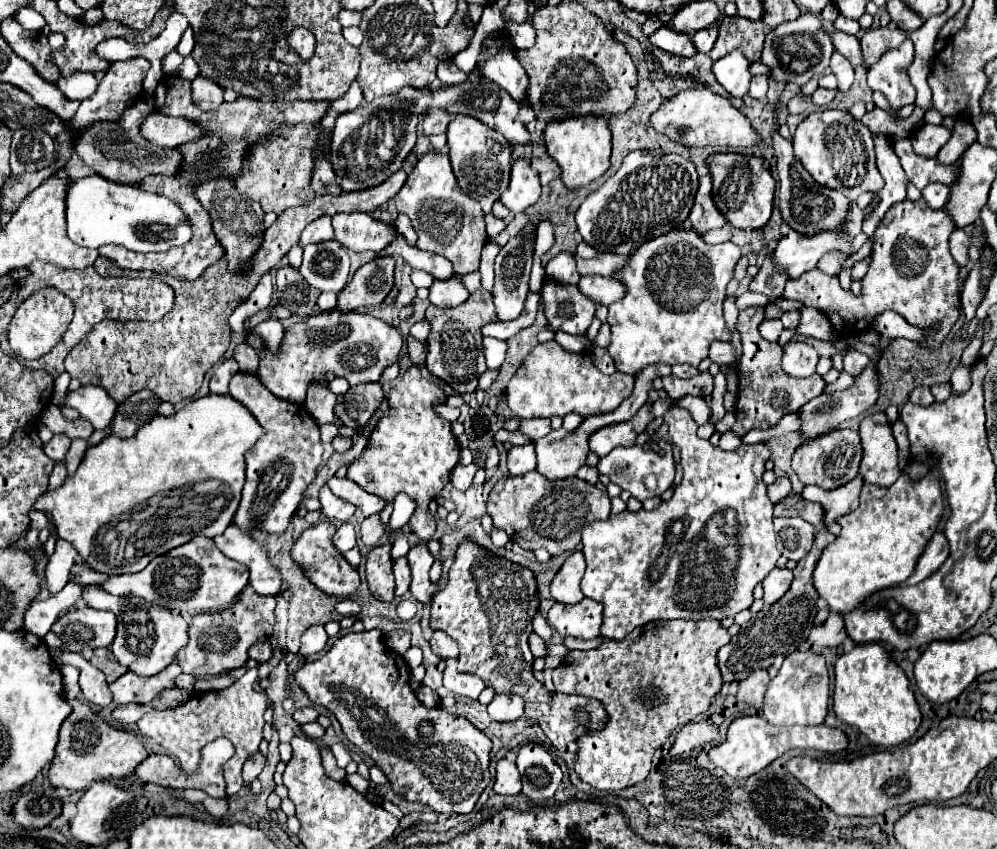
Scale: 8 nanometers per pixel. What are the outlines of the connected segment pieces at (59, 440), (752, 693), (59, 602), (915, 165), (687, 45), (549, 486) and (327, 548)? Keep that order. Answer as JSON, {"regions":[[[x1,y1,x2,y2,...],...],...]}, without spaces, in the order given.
{"regions":[[[54,434,52,440,44,446,44,452,46,452,46,456,50,456,52,460,62,462,64,456,66,456,68,446,70,446,70,440,66,438,66,434]],[[754,670,754,674,750,674,746,680,740,682,738,694,736,694,738,702,744,702,752,708,760,708,764,702,764,692,766,692,768,682,770,678,766,670]],[[68,582,58,594,47,600,34,600,24,615,24,630,43,638,56,622,60,612,68,610,74,606,74,602,80,598,82,594,80,584]],[[898,138,898,142,894,142,894,152,900,158,900,164,902,164,908,180,918,190,928,186,930,182,940,182,940,184,950,186,956,178,954,166,942,166,934,158,916,156,912,150,910,138]],[[658,28,650,36,650,42,654,46,658,46,660,50,670,52,670,54,678,54,678,56,694,56,696,54,688,34,680,34,680,32,668,30,668,28]],[[534,470,498,480,488,494,486,512,492,516,494,526,504,530,510,540,524,550,546,548,552,556,560,556,578,546,580,532,586,524,610,516,610,498,604,490,598,490,576,476,552,482]],[[324,520,324,522,318,522,318,524,310,526,294,542,294,548,290,550,290,556,294,558,294,562,302,568,302,572,310,578,310,582,318,590,322,590,324,594,330,594,330,596,346,598,346,596,354,594,360,588,362,580,360,580,356,568,352,568,348,564,348,560,334,548,334,544,332,544,334,532,336,532,336,526,330,520]]]}

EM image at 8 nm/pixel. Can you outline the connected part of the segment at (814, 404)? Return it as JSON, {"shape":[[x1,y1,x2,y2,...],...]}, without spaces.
{"shape":[[876,360,870,362,870,366,856,378,854,386,842,392,834,392,834,394,820,394,818,398,806,402,802,406,802,410,798,410,798,418,800,418,800,430,798,434,804,436,804,440,814,440,824,436,826,432,834,430,840,422,850,420,860,416,862,412,866,412,878,398,878,372,876,372]]}

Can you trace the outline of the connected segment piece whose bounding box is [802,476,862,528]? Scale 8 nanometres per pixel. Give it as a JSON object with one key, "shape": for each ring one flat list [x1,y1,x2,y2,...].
{"shape":[[856,476,854,482,848,482,846,486,836,488,836,490,822,490,818,486,804,486,802,498,814,500,824,508,824,528,828,528,828,524,836,522,840,516,856,510,860,490,862,490,862,476]]}

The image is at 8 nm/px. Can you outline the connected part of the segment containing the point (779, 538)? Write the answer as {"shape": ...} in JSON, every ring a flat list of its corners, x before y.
{"shape":[[774,518,776,548,788,560,802,560,814,542,814,526,802,518]]}

